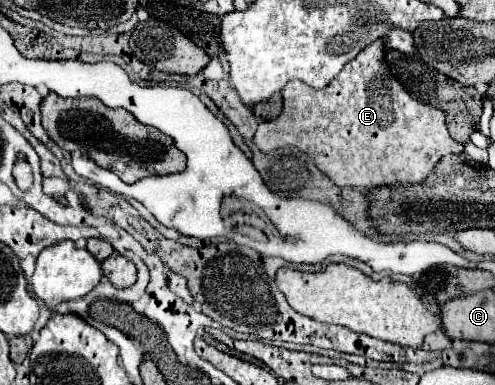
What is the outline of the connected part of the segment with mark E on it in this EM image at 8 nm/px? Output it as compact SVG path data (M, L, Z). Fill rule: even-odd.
M382 38L376 40L374 44L364 48L354 60L350 60L324 90L314 90L300 80L288 82L282 90L280 116L258 126L254 144L262 152L272 152L280 146L296 146L306 152L314 160L314 164L338 186L378 188L424 182L442 156L462 154L464 146L448 134L444 114L412 98L404 84L390 72L386 52L386 42Z

